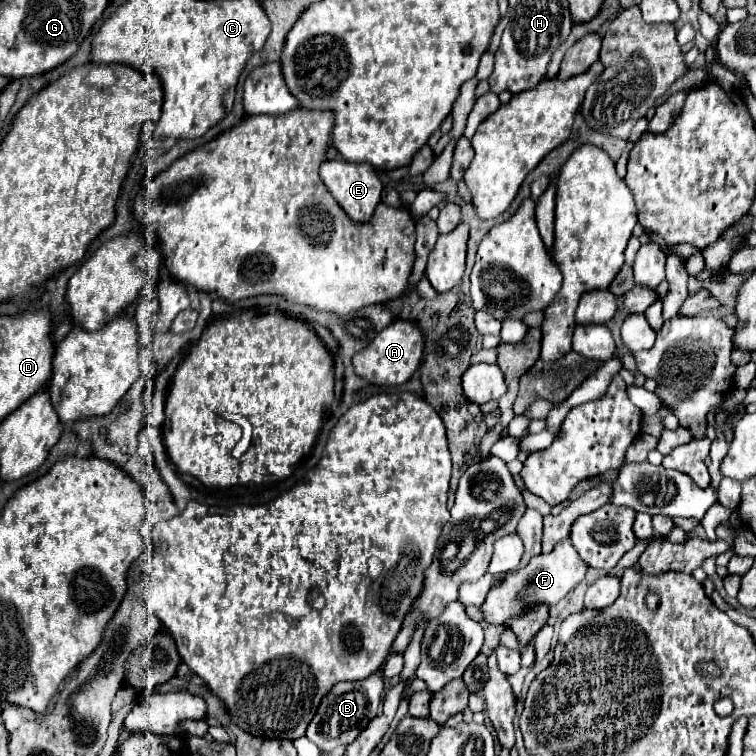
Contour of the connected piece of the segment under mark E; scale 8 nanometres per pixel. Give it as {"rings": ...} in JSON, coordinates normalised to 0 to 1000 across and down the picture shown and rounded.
{"rings":[[[438,210],[425,218],[422,231],[425,231],[430,247],[435,250],[435,255],[451,271],[451,276],[464,287],[464,292],[483,295],[493,287],[499,269],[504,266],[507,245],[488,216],[462,216],[462,213],[451,213],[451,210]]]}

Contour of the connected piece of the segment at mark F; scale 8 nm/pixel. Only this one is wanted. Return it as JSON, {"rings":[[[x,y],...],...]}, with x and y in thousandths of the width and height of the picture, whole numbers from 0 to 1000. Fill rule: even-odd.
{"rings":[[[750,710],[742,718],[737,718],[729,731],[705,737],[697,750],[671,761],[663,774],[652,774],[636,803],[639,816],[647,824],[673,827],[673,816],[681,816],[681,811],[689,811],[694,803],[708,803],[710,798],[731,803],[739,792],[745,792],[758,776],[763,776],[774,766],[774,758],[776,745],[766,737],[763,726],[755,718],[755,710]]]}

